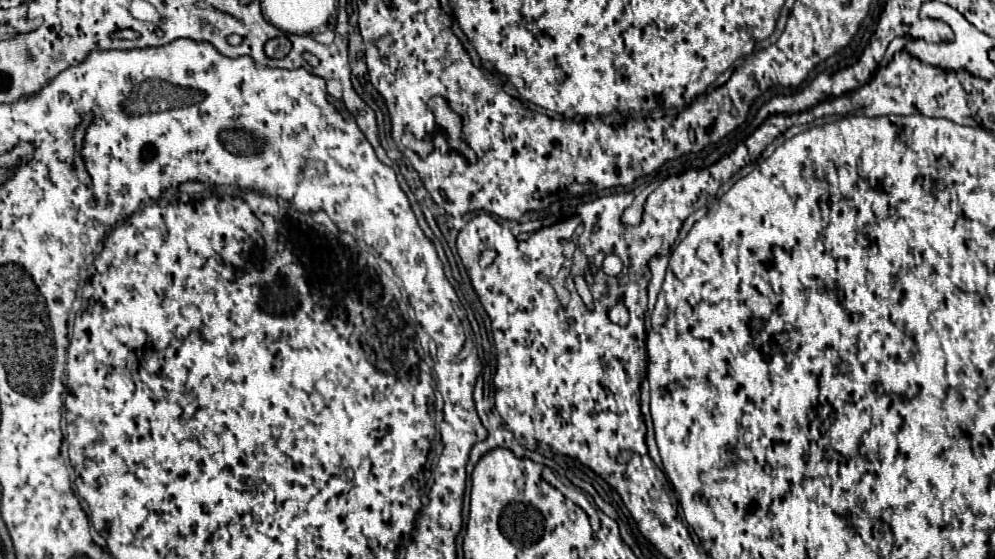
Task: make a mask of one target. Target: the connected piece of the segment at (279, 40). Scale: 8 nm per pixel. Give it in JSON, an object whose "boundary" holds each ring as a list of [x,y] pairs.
{"boundary":[[[280,35],[276,39],[270,39],[264,49],[266,49],[268,57],[286,57],[288,51],[292,49],[292,43],[290,43],[290,39],[286,35]]]}

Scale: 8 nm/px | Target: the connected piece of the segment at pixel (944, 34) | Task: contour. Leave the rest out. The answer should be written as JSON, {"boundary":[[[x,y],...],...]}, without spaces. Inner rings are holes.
{"boundary":[[[918,19],[912,25],[904,25],[904,33],[908,37],[914,37],[914,39],[924,39],[926,37],[928,41],[934,41],[934,43],[954,39],[952,29],[946,23],[936,21],[936,19]]]}

